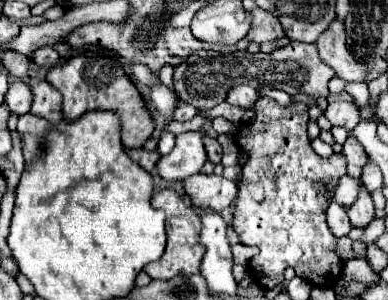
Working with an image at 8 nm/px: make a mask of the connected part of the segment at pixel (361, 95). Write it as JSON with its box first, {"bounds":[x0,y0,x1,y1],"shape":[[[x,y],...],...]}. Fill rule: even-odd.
{"bounds":[345,83,369,107],"shape":[[[347,83],[345,85],[345,91],[349,91],[353,97],[355,97],[355,103],[359,105],[359,107],[363,107],[367,101],[369,101],[369,91],[367,91],[367,85],[351,85],[351,83]]]}

